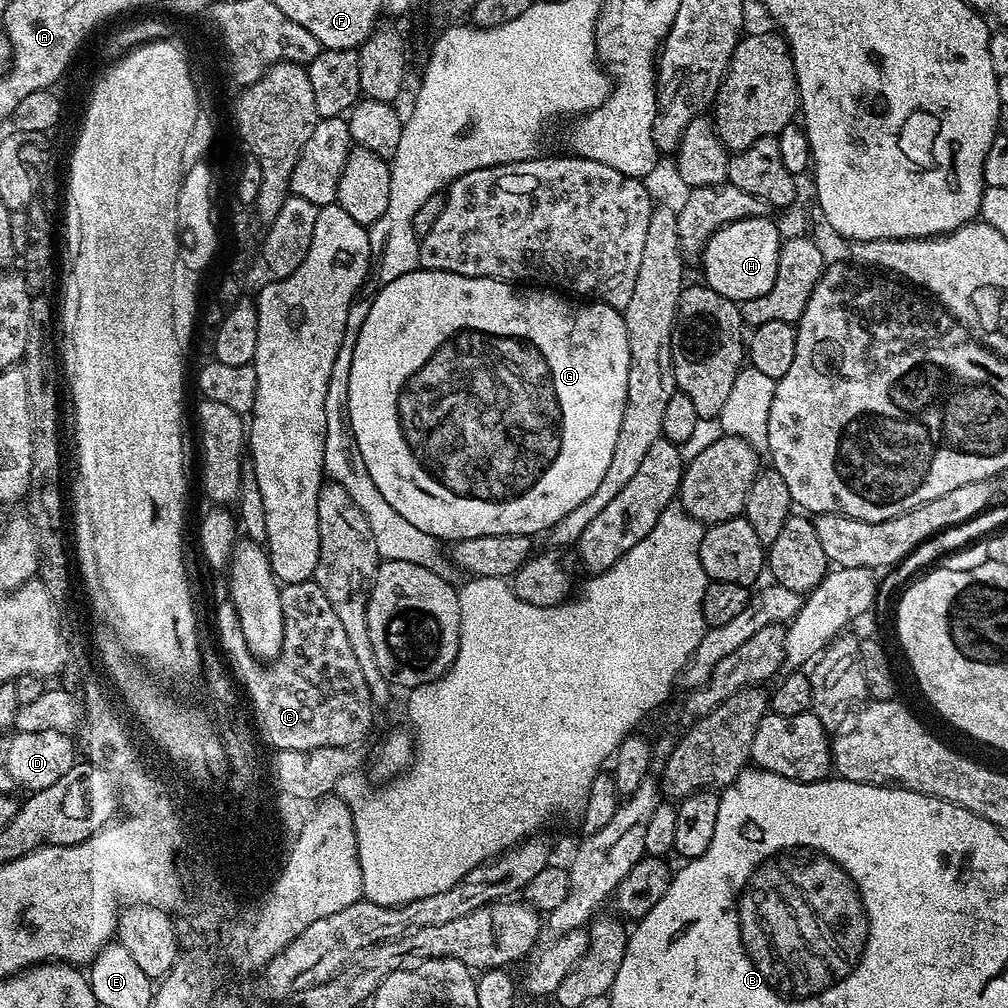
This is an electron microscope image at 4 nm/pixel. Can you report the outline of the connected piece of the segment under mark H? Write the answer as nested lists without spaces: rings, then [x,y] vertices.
[[[751,216],[722,226],[708,239],[704,247],[703,283],[722,294],[722,298],[737,302],[758,298],[758,294],[766,294],[766,290],[774,286],[774,278],[778,274],[781,243],[780,228],[768,216]]]

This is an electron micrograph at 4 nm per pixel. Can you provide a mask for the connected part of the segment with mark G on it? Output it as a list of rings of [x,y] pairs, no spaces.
[[[420,268],[410,274],[402,274],[402,278],[394,278],[394,282],[381,288],[371,297],[371,301],[370,314],[366,314],[366,322],[362,322],[362,330],[358,330],[358,342],[354,346],[354,362],[350,362],[348,421],[352,427],[356,449],[362,454],[362,462],[366,462],[366,470],[370,470],[370,478],[374,486],[378,486],[382,498],[386,498],[386,502],[390,502],[390,506],[394,506],[394,510],[402,514],[402,518],[406,518],[406,522],[418,526],[418,530],[426,530],[426,534],[436,537],[441,542],[482,538],[482,534],[522,534],[535,537],[536,532],[547,533],[555,524],[562,522],[562,518],[566,518],[570,510],[582,506],[582,502],[586,502],[586,498],[594,494],[594,490],[601,484],[610,466],[610,458],[614,455],[614,442],[618,442],[618,426],[622,426],[622,414],[626,406],[626,386],[630,374],[630,342],[621,309],[599,302],[581,302],[579,299],[569,298],[567,295],[557,294],[540,286],[517,286],[506,280],[490,278],[466,278],[462,274],[450,274],[429,268]]]

